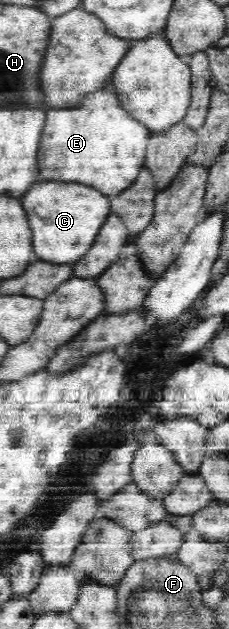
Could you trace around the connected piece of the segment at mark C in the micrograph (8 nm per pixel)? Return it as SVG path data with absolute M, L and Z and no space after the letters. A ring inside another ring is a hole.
M41 181L23 197L23 207L31 221L35 251L41 259L60 264L74 264L91 249L102 225L111 215L111 196L99 188L77 181Z

